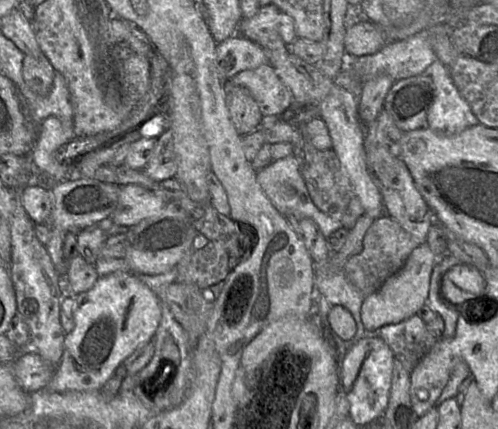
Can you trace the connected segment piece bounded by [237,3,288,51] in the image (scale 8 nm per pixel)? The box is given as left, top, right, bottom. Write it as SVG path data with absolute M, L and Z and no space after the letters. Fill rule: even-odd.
M273 3L261 7L256 15L240 21L237 34L256 42L266 51L288 51L278 30L280 12Z

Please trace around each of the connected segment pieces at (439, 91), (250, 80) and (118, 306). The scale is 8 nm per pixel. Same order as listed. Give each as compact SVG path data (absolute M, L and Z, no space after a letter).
M435 60L423 74L431 78L435 89L427 126L440 134L455 135L479 124L469 104L455 86L447 65L441 60Z
M270 64L240 72L227 82L246 88L256 100L264 119L280 119L295 102Z
M116 271L106 276L99 277L95 285L88 291L80 293L75 297L74 305L74 321L75 327L72 332L65 334L64 339L64 350L62 359L59 365L55 368L54 375L49 382L48 389L56 392L67 392L67 391L90 391L100 390L108 379L112 376L117 367L123 363L137 348L141 345L152 340L161 320L161 300L158 295L153 292L146 284L144 284L138 275L130 271Z

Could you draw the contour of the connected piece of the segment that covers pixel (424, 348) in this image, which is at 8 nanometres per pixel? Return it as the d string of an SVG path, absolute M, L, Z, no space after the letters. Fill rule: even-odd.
M417 314L380 328L378 335L410 373L438 340Z

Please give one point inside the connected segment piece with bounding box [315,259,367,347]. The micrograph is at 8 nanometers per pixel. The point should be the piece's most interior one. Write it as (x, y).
(334, 286)

